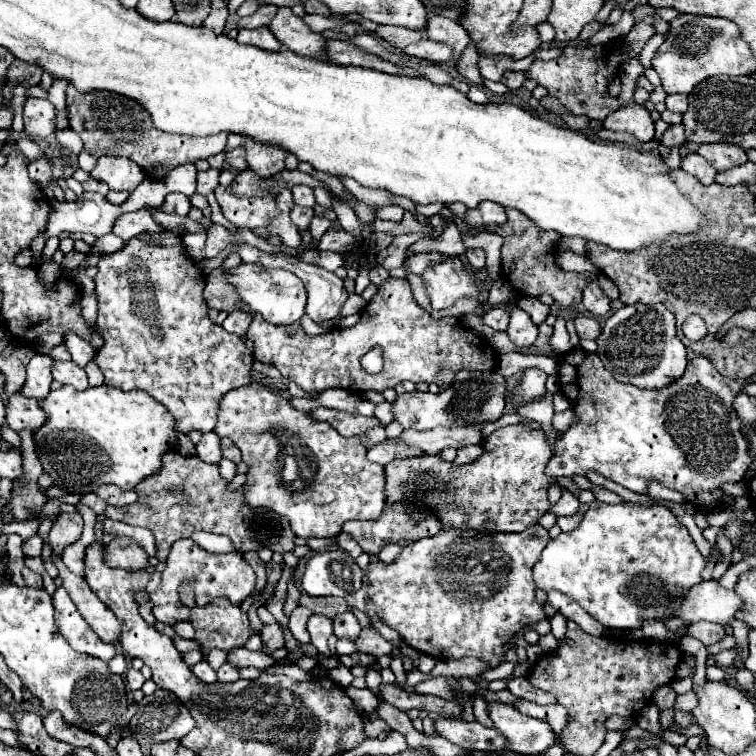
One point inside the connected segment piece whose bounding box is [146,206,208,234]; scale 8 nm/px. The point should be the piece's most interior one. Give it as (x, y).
(183, 224)

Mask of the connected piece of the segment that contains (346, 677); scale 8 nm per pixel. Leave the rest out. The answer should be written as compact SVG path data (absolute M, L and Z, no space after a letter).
M341 662L337 667L329 671L329 678L337 684L340 684L343 688L347 688L354 680L350 670L345 667Z

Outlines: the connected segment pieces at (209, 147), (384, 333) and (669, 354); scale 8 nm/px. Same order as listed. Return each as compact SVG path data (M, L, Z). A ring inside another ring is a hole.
M68 86L68 122L74 132L84 140L84 150L92 156L126 156L132 158L150 178L166 178L170 170L182 164L182 160L208 160L210 156L226 148L228 134L220 132L216 136L186 136L170 134L154 128L150 114L138 106L132 98L110 94L106 90L78 92L74 86Z
M388 278L382 286L378 286L378 292L362 311L362 318L352 328L336 328L320 336L306 336L300 328L300 324L294 326L274 326L266 322L262 316L254 314L254 320L248 328L248 338L254 342L254 358L262 364L274 366L280 370L284 378L294 380L304 392L322 392L326 388L344 388L356 394L364 394L368 390L384 392L386 388L394 388L396 384L410 380L410 382L436 382L438 386L450 386L454 382L454 376L458 370L494 370L496 366L496 354L490 344L486 344L484 338L468 330L460 324L458 318L442 318L434 320L424 308L420 308L412 296L410 284L406 278L394 280ZM370 346L382 346L384 352L384 368L380 374L368 374L360 366L360 356L364 356ZM444 358L456 358L454 368L440 368Z
M662 304L622 306L606 320L596 344L604 368L618 382L632 384L642 390L666 386L686 370L686 346L676 336L674 314Z

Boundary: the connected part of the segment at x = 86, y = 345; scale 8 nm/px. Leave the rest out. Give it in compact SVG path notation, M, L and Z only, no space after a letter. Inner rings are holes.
M66 332L64 334L64 346L68 348L68 352L72 354L72 360L78 364L78 366L86 366L86 362L90 362L96 354L94 346L90 346L90 342L86 342L82 336L74 334L74 332Z

